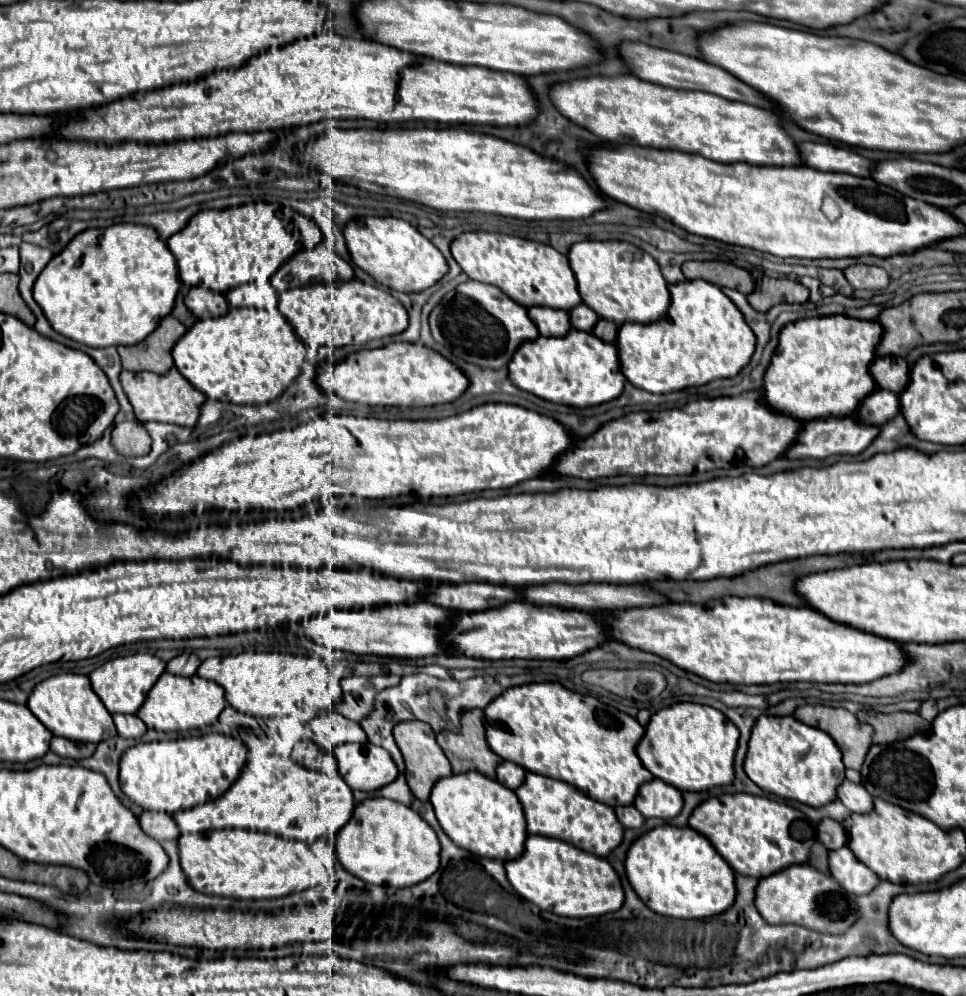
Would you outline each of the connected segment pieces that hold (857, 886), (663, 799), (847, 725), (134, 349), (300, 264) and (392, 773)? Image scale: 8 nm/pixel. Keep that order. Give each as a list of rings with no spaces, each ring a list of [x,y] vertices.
[[[846,846],[828,854],[828,866],[832,878],[850,894],[866,894],[878,884],[878,876],[858,862]]]
[[[658,778],[640,786],[634,806],[644,818],[674,818],[682,810],[682,792]]]
[[[800,706],[796,708],[794,718],[832,736],[842,752],[844,766],[860,770],[862,760],[872,746],[872,726],[860,724],[858,718],[844,708],[828,706]]]
[[[172,314],[162,318],[158,328],[146,340],[142,340],[142,344],[118,346],[124,370],[130,372],[148,370],[154,374],[166,374],[174,366],[170,350],[184,332],[186,332],[184,324],[180,324]]]
[[[316,246],[312,250],[302,250],[286,260],[276,274],[270,278],[274,290],[284,292],[296,286],[306,286],[318,280],[352,280],[354,270],[338,254]]]
[[[370,742],[340,744],[334,750],[334,756],[338,760],[340,776],[352,790],[378,790],[398,776],[390,754]]]

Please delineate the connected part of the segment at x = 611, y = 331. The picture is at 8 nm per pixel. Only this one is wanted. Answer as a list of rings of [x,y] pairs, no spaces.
[[[598,320],[596,326],[592,328],[592,332],[594,332],[594,336],[598,336],[604,342],[614,342],[616,340],[616,332],[618,332],[618,326],[616,324],[610,324],[608,320]]]

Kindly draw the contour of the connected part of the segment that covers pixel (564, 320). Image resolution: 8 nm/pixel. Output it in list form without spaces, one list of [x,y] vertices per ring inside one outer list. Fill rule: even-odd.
[[[532,306],[528,308],[528,316],[536,324],[540,336],[566,336],[566,332],[570,332],[572,328],[566,310]]]

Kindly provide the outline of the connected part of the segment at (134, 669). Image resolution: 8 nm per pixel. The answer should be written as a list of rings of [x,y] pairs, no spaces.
[[[132,654],[124,658],[114,658],[100,668],[96,668],[90,674],[90,682],[94,692],[100,696],[104,706],[110,714],[122,712],[122,714],[136,714],[138,708],[144,704],[150,688],[156,684],[156,680],[166,672],[166,662],[152,654]]]

